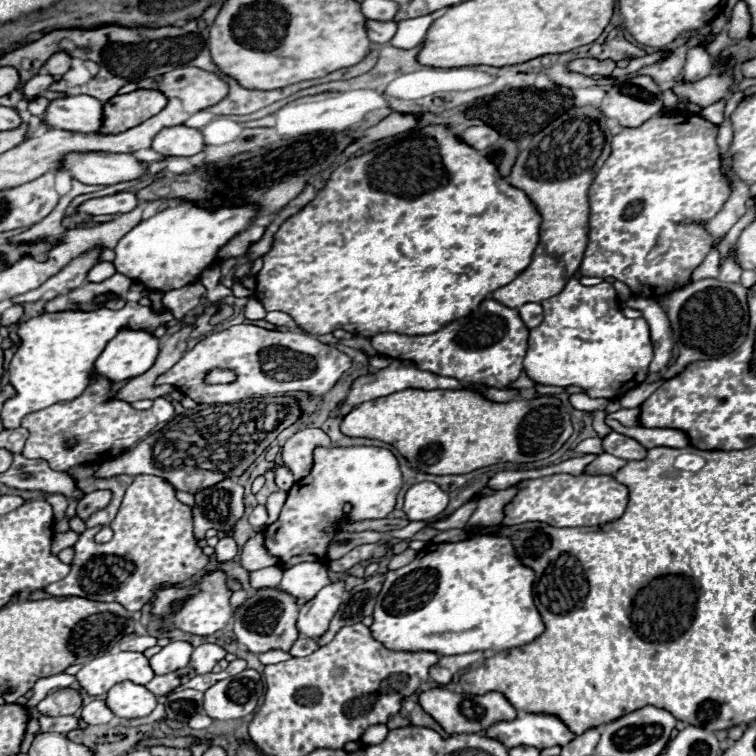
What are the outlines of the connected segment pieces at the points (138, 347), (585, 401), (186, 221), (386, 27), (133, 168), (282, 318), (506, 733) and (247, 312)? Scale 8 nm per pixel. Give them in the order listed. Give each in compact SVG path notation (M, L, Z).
M120 330L94 362L94 378L104 376L112 384L140 376L152 368L158 356L158 338L150 332Z
M572 394L570 396L570 404L576 410L582 410L582 412L596 412L596 410L604 410L608 400L604 400L604 398L590 398L586 394Z
M178 204L134 226L116 246L114 266L120 274L134 282L142 282L148 290L170 292L188 286L218 260L218 250L236 234L244 232L256 218L256 204L236 208L200 208L196 204Z
M368 20L366 22L366 28L368 28L368 38L374 42L374 44L388 44L392 40L392 36L396 34L398 30L398 24L394 20L390 22L376 22L376 20Z
M108 152L68 154L62 168L68 170L72 178L76 178L76 180L80 180L84 184L102 184L102 186L138 180L138 178L142 178L146 174L146 164L140 162L134 154L108 154Z
M268 312L266 320L270 324L274 324L274 326L280 326L280 328L296 328L294 320L288 314L284 314L284 312Z
M518 712L516 720L502 720L492 724L484 736L500 740L508 750L516 746L534 746L538 750L564 746L576 738L576 734L552 714Z
M250 296L250 298L248 298L248 304L246 304L246 308L244 308L244 316L246 316L250 322L254 322L254 320L264 320L266 310L264 310L262 302L260 302L256 296Z

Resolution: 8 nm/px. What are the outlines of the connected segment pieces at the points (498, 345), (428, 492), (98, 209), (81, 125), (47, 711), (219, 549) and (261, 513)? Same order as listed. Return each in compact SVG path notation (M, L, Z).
M486 298L476 312L454 320L436 334L404 336L404 334L376 334L372 346L380 356L414 362L420 370L450 376L462 382L486 384L494 388L510 386L522 372L522 360L528 348L528 328L520 320L518 310L512 310L492 298Z
M434 482L414 484L406 492L404 512L408 520L432 520L448 506L448 494Z
M118 192L112 196L104 196L104 198L92 198L88 202L84 202L78 212L86 212L86 214L126 214L132 212L138 206L136 194L134 192Z
M66 96L50 102L44 122L70 132L100 132L104 104L92 96Z
M72 688L54 690L36 708L44 716L70 716L82 708L82 698L80 692Z
M230 536L220 538L220 542L216 544L214 550L216 550L214 556L216 556L216 564L218 564L218 566L230 562L230 560L236 558L236 554L238 554L238 550L236 550L236 542L234 542Z
M256 506L256 508L254 508L254 512L252 512L252 514L250 514L250 518L248 518L252 526L264 526L266 525L267 519L268 514L266 506Z

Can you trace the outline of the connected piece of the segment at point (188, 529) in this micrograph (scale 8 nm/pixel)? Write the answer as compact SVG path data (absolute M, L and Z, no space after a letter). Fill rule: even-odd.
M136 476L134 478L134 482L128 486L124 494L124 500L122 500L122 506L116 518L110 522L110 528L114 532L114 538L108 544L94 542L94 534L100 530L100 526L86 528L74 546L76 554L70 566L70 574L62 578L60 582L46 586L44 590L52 596L80 596L80 598L98 600L98 602L118 602L128 612L138 612L144 604L152 600L152 596L160 588L180 584L186 578L200 572L208 564L208 556L202 554L202 548L198 546L194 532L192 532L190 506L182 504L176 498L174 488L158 476Z

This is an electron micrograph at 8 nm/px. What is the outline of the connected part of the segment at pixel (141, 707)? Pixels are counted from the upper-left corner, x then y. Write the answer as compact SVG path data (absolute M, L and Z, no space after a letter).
M126 680L108 690L106 706L120 720L144 718L156 708L156 696L150 690L146 690L146 686L138 686Z

